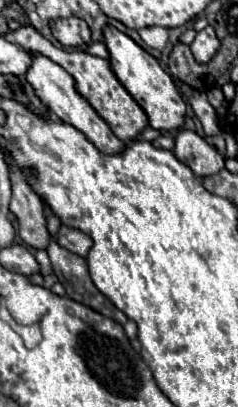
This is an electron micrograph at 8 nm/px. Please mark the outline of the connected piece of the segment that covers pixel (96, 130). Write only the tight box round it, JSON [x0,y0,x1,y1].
[25,52,123,154]

